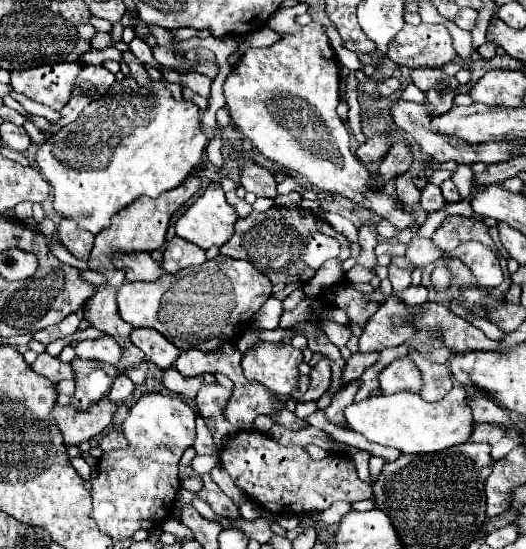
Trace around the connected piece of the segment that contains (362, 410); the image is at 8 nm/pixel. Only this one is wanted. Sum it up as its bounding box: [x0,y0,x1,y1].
[344,386,474,454]

